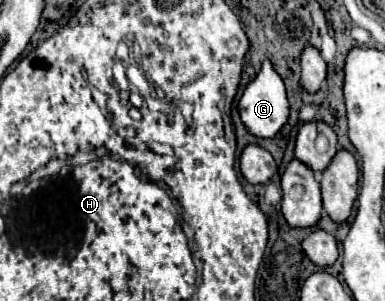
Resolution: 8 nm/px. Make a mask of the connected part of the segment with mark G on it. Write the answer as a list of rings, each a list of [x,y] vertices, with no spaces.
[[[263,61],[263,67],[257,73],[257,77],[243,91],[237,109],[239,109],[239,115],[245,123],[245,127],[255,137],[275,137],[279,133],[279,129],[287,123],[287,119],[289,119],[289,99],[287,99],[285,83],[279,77],[279,73],[273,69],[271,61]]]

